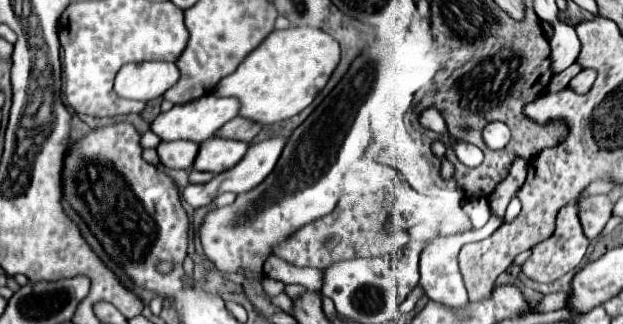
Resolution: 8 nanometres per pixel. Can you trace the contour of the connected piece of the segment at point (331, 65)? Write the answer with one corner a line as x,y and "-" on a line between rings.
291,26
287,30
273,30
239,66
233,74
225,76
215,86
215,96
233,96
241,102
239,116
257,122
257,124
273,124
287,120
295,114
299,114
303,108
307,108
315,96
325,88
329,82
333,70
339,64
339,44
335,38
331,38
327,32
309,28
309,26

